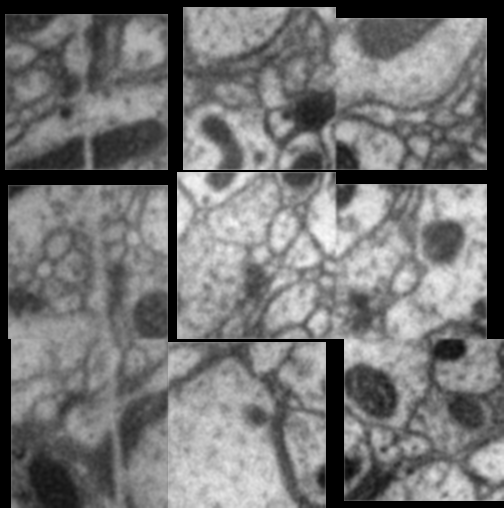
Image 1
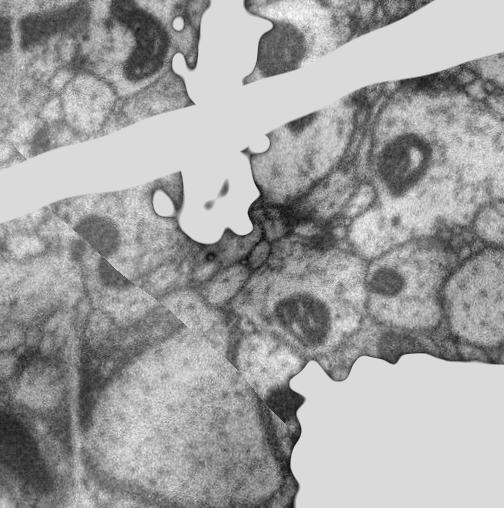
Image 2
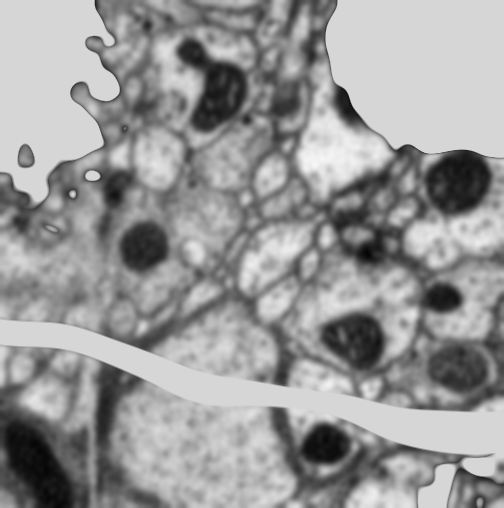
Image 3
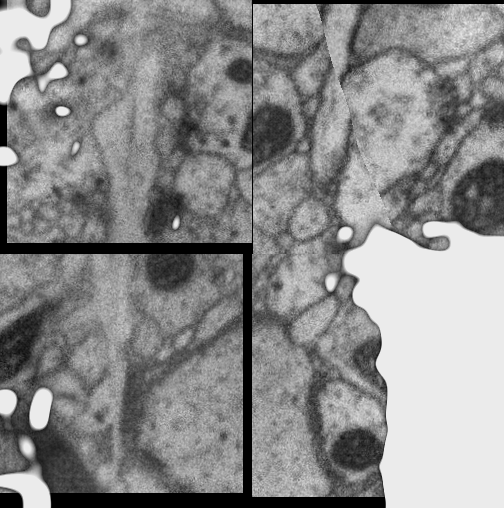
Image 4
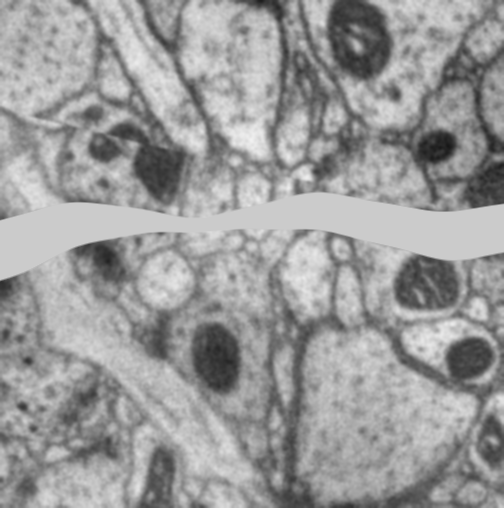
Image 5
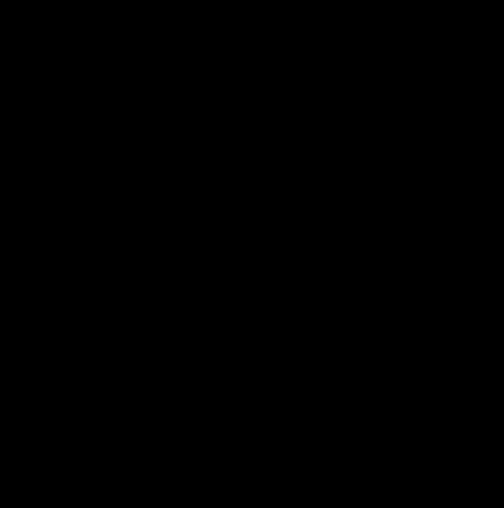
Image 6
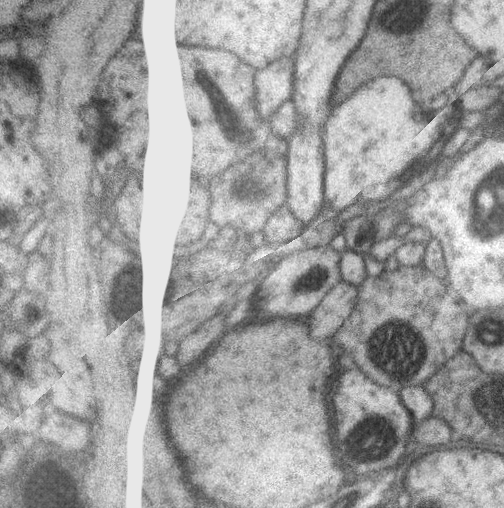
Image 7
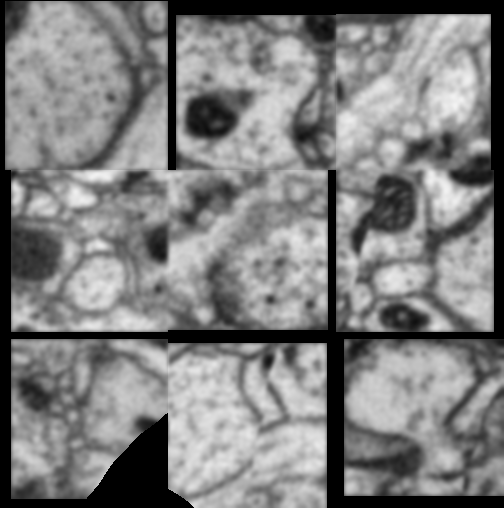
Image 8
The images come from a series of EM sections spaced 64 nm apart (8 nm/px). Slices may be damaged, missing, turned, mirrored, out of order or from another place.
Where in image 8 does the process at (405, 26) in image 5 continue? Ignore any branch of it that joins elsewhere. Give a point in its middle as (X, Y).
(250, 81)

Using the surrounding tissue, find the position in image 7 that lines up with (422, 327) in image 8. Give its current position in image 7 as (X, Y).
(287, 292)

